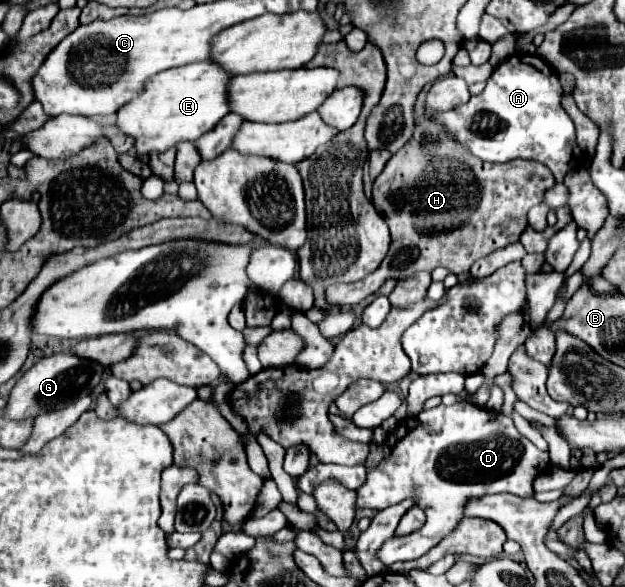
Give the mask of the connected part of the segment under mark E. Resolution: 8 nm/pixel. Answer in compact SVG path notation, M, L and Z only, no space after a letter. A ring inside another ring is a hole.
M199 61L161 71L145 81L141 95L117 111L115 127L121 135L133 137L133 149L137 157L149 157L151 153L163 153L171 147L177 147L183 141L195 141L229 113L229 101L225 93L229 79L231 75L211 61Z

